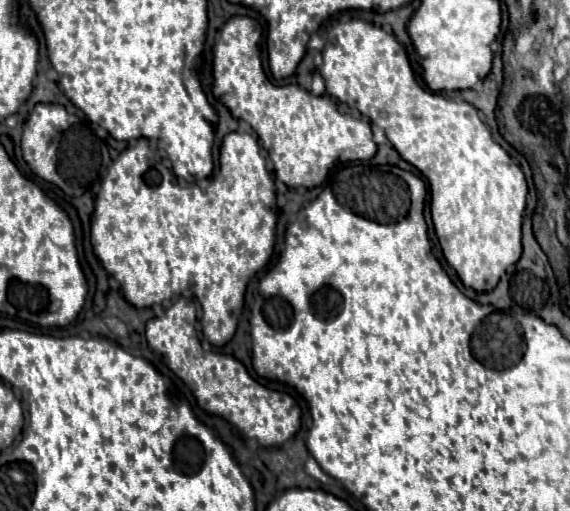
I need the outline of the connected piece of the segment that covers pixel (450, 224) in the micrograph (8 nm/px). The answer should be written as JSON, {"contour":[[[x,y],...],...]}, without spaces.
{"contour":[[[366,20],[342,22],[328,32],[328,42],[322,50],[320,74],[326,84],[326,94],[336,102],[352,100],[360,116],[380,126],[396,152],[412,164],[430,184],[430,214],[442,254],[446,262],[456,270],[466,288],[474,292],[490,292],[498,284],[508,266],[516,264],[522,246],[522,212],[526,206],[526,178],[520,166],[508,156],[508,152],[492,140],[490,130],[480,120],[478,110],[468,102],[456,102],[440,94],[426,92],[412,74],[408,56],[392,34]]]}

